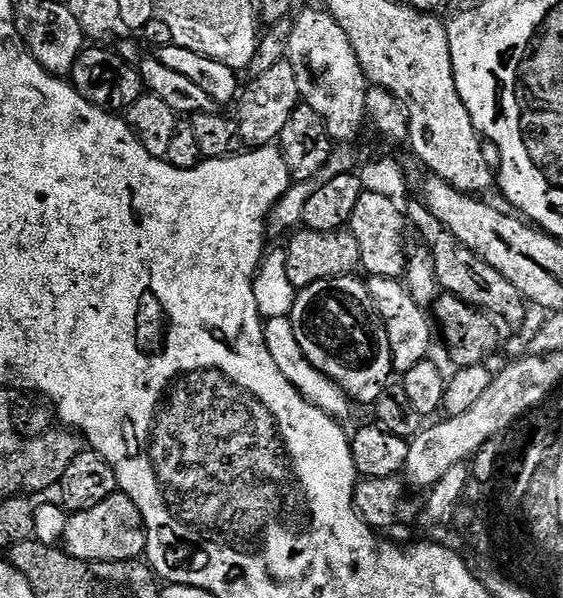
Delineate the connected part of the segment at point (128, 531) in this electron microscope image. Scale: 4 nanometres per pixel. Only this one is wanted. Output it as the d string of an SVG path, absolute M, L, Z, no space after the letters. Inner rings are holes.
M115 493L109 495L100 505L87 511L76 511L66 523L67 555L83 559L89 563L119 563L129 559L141 560L146 551L147 528L144 526L142 512L132 502L129 495Z

